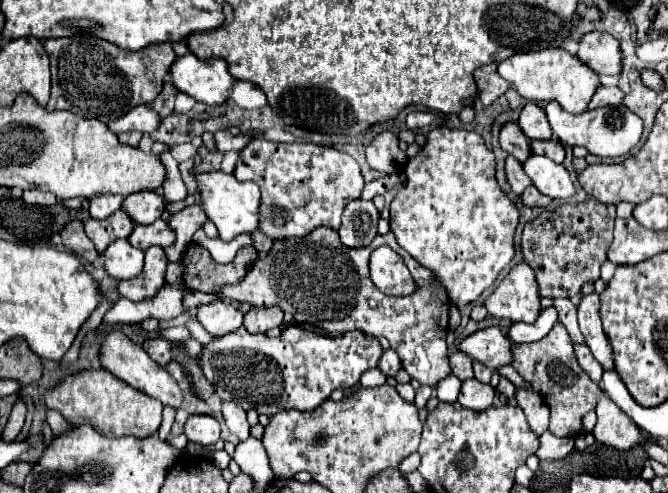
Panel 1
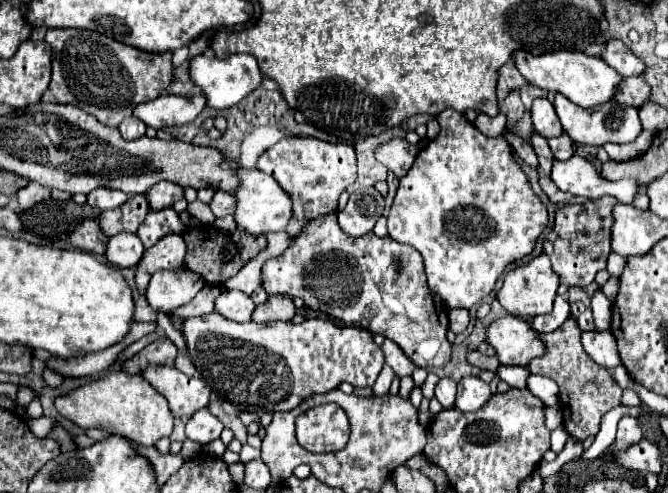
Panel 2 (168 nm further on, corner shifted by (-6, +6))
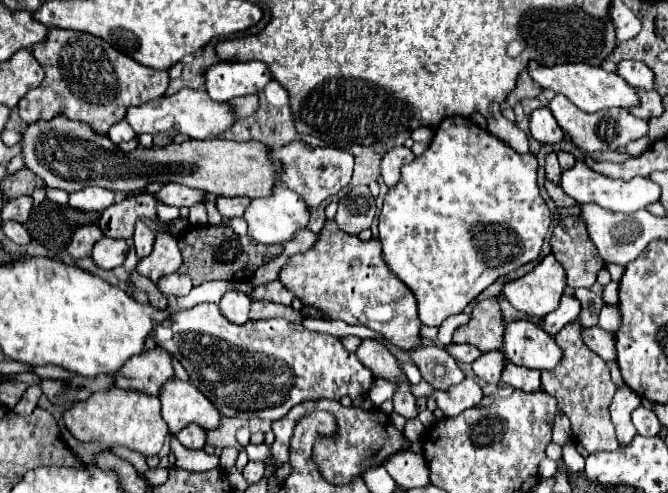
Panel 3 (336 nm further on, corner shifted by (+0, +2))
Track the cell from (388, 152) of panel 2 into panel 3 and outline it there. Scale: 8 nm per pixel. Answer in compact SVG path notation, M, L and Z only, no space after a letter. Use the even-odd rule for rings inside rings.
M394 147L382 157L382 179L388 187L394 187L400 179L400 167L414 161L414 153L406 147Z

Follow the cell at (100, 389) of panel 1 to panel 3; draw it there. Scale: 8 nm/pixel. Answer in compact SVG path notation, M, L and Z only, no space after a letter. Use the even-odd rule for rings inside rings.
M110 387L106 391L92 393L86 401L72 405L64 413L64 425L78 441L94 441L100 445L122 445L132 451L142 453L144 457L160 453L168 427L160 417L160 399L154 395L146 395L136 389L118 389Z

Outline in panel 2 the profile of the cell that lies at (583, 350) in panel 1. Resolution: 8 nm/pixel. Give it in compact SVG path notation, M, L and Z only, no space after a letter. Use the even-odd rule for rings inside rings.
M584 331L582 333L584 351L602 367L616 367L620 363L620 355L616 349L614 335L610 331Z

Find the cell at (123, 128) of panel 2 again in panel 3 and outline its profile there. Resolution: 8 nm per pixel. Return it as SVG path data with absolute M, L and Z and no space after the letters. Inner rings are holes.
M122 119L122 121L118 121L118 123L114 123L114 125L110 127L108 137L118 145L118 143L124 143L124 141L134 139L134 137L136 137L136 133L134 133L134 131L132 131L132 127L128 125L128 121L126 121L126 119Z

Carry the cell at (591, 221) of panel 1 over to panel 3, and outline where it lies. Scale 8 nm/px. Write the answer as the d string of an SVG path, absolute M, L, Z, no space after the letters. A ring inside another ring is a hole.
M570 215L554 227L550 249L566 271L566 285L574 289L592 287L598 271L606 265L596 251L596 245L590 241L586 223L580 219L580 215Z

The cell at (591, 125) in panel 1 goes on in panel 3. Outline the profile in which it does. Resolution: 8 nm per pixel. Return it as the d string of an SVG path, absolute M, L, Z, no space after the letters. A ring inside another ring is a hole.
M556 95L548 107L550 107L552 115L556 117L558 125L562 127L562 131L566 135L570 135L572 143L586 153L594 153L594 151L602 151L602 149L616 149L616 147L626 145L634 139L640 139L648 133L648 125L644 119L638 119L620 107L612 107L612 109L596 111L596 113L584 113L574 103L570 103L564 95Z

